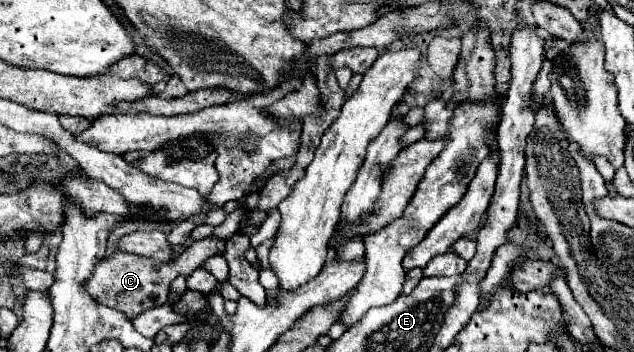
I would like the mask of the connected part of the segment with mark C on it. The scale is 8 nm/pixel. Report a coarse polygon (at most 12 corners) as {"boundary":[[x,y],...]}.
{"boundary":[[194,242],[176,260],[114,252],[84,290],[134,320],[168,300],[170,282],[192,274],[224,242]]}

